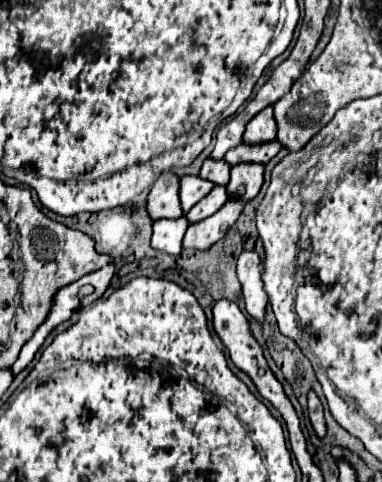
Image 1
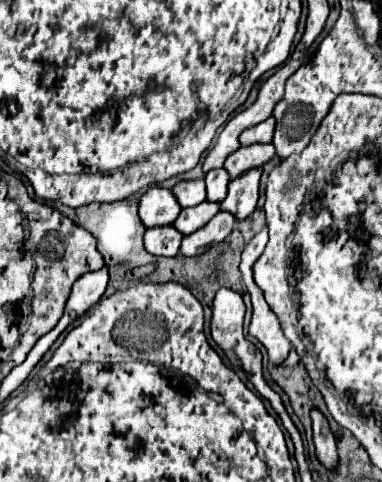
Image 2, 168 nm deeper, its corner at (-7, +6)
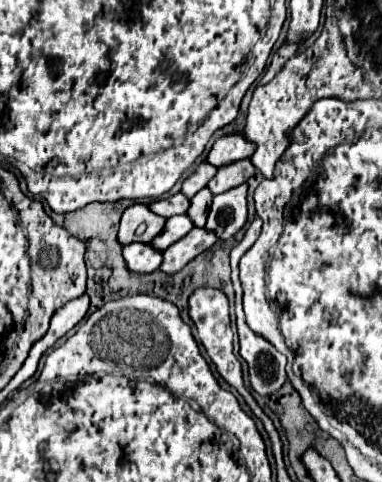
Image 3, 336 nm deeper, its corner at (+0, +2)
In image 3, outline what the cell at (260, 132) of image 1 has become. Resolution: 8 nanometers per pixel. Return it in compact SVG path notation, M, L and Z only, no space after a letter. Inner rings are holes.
M225 135L217 139L207 155L207 161L213 167L223 167L241 159L249 159L253 155L253 145L245 141L245 137L239 135Z

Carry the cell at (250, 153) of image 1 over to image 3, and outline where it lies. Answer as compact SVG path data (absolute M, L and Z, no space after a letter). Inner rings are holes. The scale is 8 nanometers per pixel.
M243 159L243 161L237 161L233 165L225 165L225 167L219 167L217 169L217 175L209 181L209 191L213 195L219 195L219 193L225 193L241 183L245 183L251 175L253 175L253 165L249 159Z

